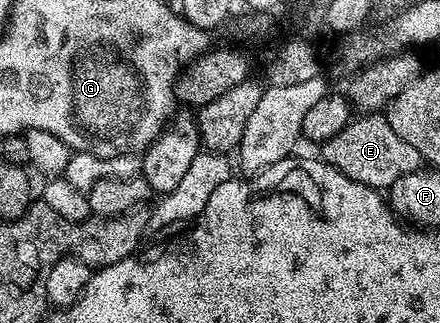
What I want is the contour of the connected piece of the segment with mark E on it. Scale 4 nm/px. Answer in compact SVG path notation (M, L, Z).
M366 113L361 117L351 118L348 126L340 129L336 137L321 144L320 158L329 167L335 167L344 177L356 181L360 185L368 185L375 189L388 189L400 177L419 170L424 160L396 129L387 121L385 114Z

